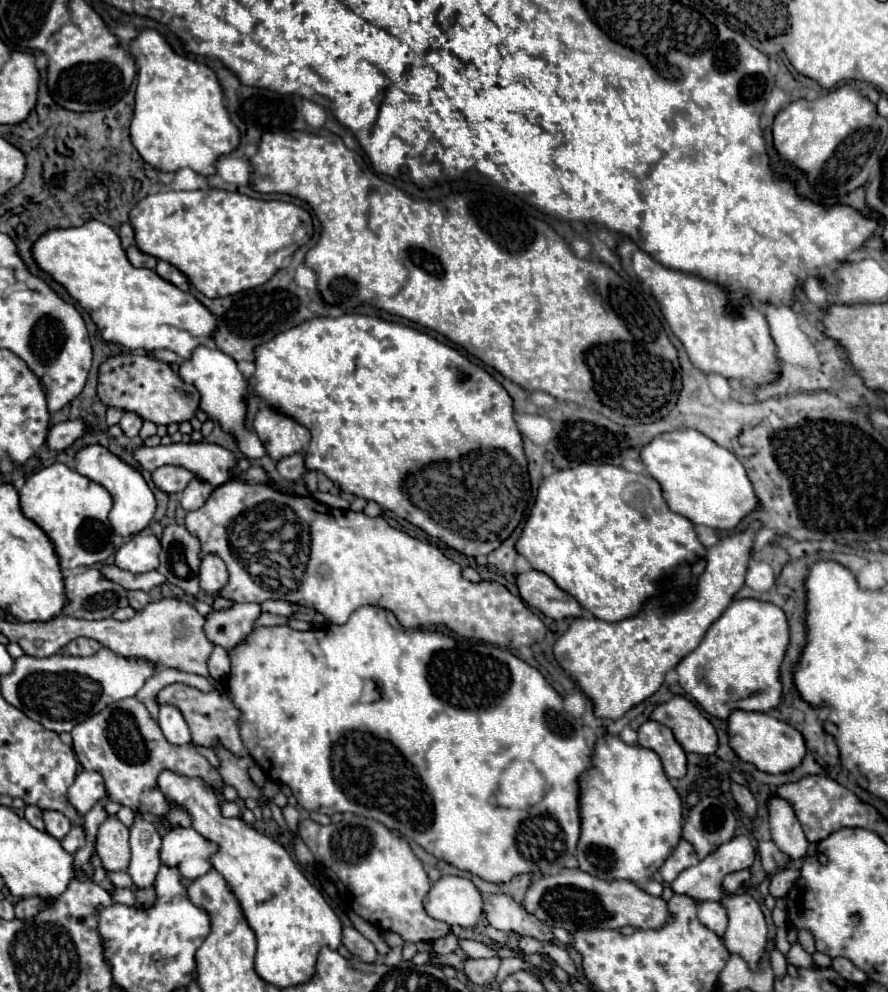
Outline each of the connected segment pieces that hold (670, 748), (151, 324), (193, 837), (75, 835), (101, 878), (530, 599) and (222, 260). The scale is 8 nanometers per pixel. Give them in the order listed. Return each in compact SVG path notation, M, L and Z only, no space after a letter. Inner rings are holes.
M647 720L639 726L639 746L653 750L663 764L667 778L683 778L687 772L687 758L683 748L675 742L673 732L653 720Z
M91 220L79 228L51 230L33 244L33 256L37 266L49 272L91 314L93 322L107 342L117 342L127 350L145 352L165 348L189 360L193 350L209 342L209 338L213 338L213 330L217 330L217 318L213 318L213 314L209 314L209 310L205 310L205 306L201 306L201 302L197 302L191 292L183 292L171 282L165 282L155 270L135 268L127 260L117 232L103 222Z
M175 826L161 838L161 864L177 866L183 878L195 880L211 870L209 856L217 850L213 842L207 842L193 828Z
M73 826L71 832L63 838L63 848L69 852L69 854L75 854L77 850L81 850L81 846L85 846L85 832L83 828L79 826Z
M93 852L93 882L97 882L97 886L109 890L115 890L115 884L107 878L107 870L101 866L101 860L97 856L97 852Z
M531 570L517 576L517 588L521 598L535 610L543 612L553 620L563 618L581 618L583 608L579 602L561 590L547 574Z
M193 190L193 192L157 192L137 202L131 210L131 224L135 228L135 242L141 252L177 266L191 284L207 298L223 298L241 290L251 290L265 284L295 250L305 246L313 236L311 214L291 202L257 200L245 194L227 190Z

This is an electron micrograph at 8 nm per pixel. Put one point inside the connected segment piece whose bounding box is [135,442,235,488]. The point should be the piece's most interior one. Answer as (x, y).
(211, 463)

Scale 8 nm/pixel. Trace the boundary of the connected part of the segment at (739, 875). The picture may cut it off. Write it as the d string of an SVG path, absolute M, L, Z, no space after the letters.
M741 870L741 872L733 872L733 874L727 874L725 880L723 880L723 890L727 894L733 894L741 888L741 884L749 880L749 870Z

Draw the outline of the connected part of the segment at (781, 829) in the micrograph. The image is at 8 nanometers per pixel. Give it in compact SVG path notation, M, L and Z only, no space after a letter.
M771 794L767 800L769 810L769 824L771 824L771 836L773 842L793 860L799 860L807 854L809 842L801 830L801 824L797 822L797 816L793 814L793 806L789 800Z

